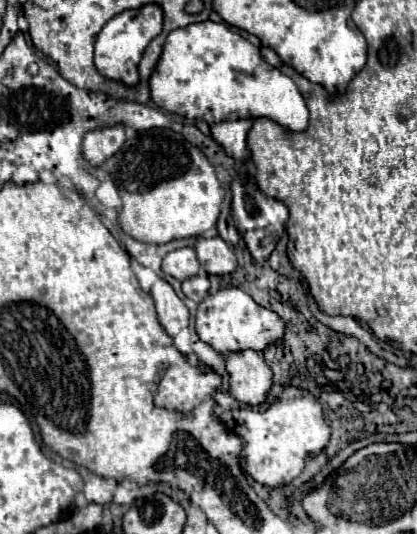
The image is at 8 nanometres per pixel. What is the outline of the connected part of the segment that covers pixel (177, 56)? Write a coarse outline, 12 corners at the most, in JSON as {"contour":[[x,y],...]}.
{"contour":[[224,23],[170,31],[152,101],[308,127],[296,83]]}

